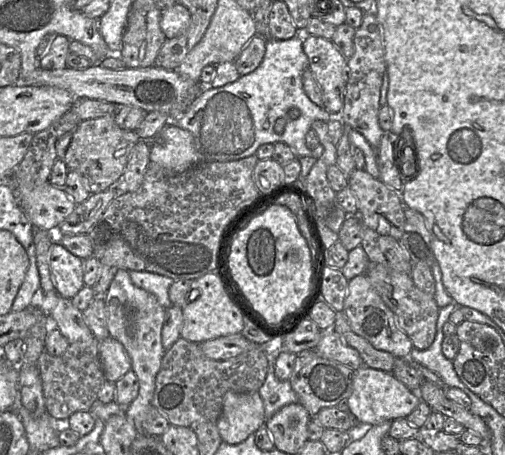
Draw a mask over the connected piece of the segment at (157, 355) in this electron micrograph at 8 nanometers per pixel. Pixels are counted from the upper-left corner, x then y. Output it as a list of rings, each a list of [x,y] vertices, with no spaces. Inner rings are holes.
[[[115,269],[104,302],[106,304],[106,324],[109,335],[124,346],[131,360],[131,369],[136,374],[139,383],[137,397],[130,405],[123,407],[123,413],[138,434],[144,434],[142,425],[151,406],[156,376],[165,353],[161,342],[165,309],[153,294],[135,286],[131,282],[130,270],[125,269]]]

